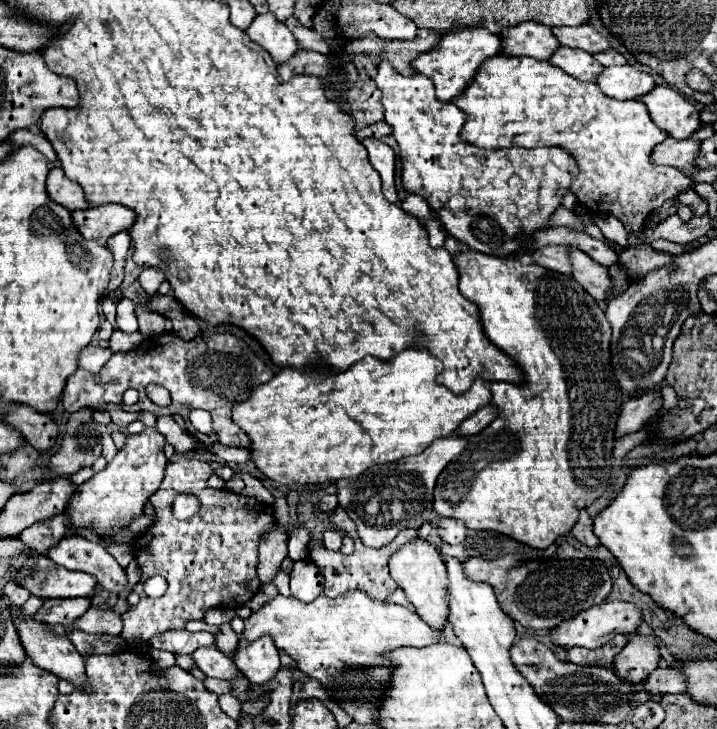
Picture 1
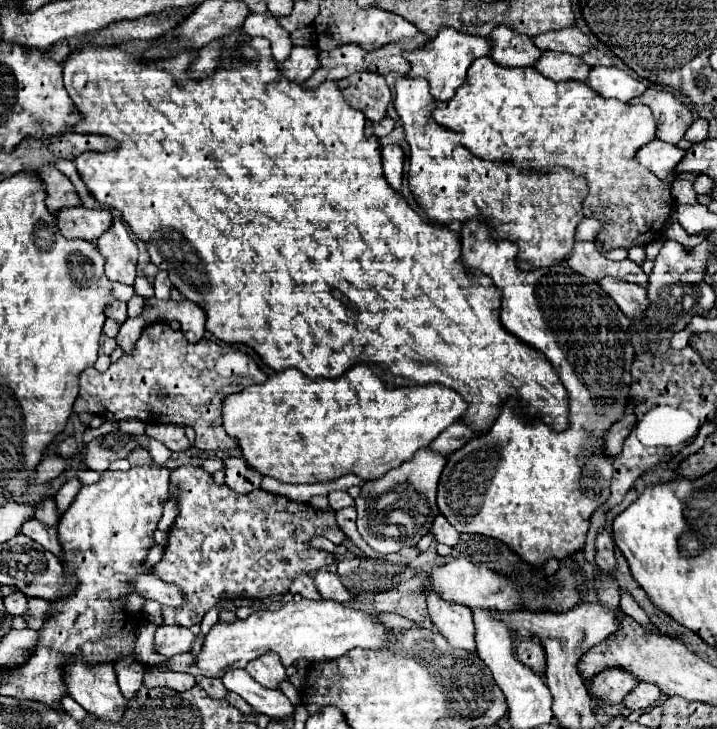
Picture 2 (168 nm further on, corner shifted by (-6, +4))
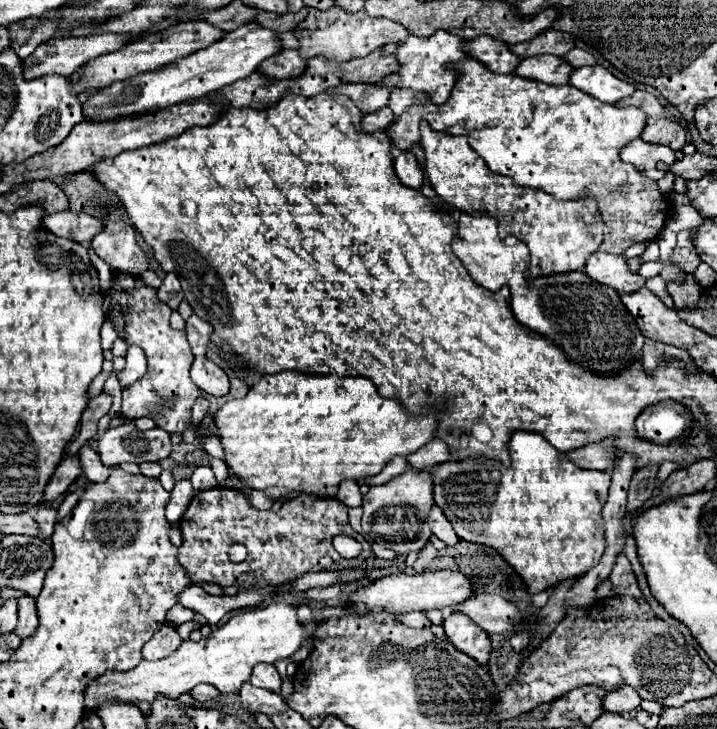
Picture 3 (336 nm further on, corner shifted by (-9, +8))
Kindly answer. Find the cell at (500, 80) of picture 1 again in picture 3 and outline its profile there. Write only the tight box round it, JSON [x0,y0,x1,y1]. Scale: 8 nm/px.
[387,58,669,254]

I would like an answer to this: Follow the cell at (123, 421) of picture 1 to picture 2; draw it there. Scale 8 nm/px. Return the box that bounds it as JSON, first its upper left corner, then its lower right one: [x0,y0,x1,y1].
[120,420,146,436]

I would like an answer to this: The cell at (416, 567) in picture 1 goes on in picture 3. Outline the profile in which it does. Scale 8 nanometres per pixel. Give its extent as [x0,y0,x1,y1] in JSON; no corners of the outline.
[443,614,491,666]

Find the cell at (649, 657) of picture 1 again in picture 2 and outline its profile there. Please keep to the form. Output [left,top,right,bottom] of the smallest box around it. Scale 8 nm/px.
[590,668,638,706]

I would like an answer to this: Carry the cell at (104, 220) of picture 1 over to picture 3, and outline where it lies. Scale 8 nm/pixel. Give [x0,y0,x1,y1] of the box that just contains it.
[41,210,103,244]

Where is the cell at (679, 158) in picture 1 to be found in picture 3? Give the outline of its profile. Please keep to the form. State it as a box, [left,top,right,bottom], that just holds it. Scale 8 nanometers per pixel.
[621,138,675,170]

